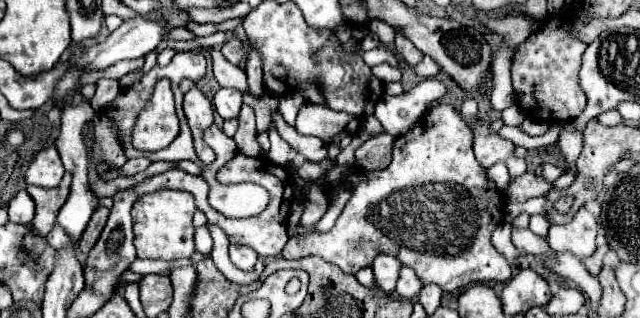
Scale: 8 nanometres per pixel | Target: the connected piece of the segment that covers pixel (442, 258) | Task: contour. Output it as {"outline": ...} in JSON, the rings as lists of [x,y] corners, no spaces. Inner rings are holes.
{"outline":[[[448,104],[434,106],[410,132],[396,138],[388,168],[374,172],[356,168],[348,176],[348,182],[352,184],[352,196],[334,228],[324,234],[314,232],[302,238],[290,238],[282,250],[284,258],[314,254],[336,264],[346,274],[356,274],[360,268],[372,266],[374,256],[388,254],[398,258],[404,266],[410,266],[422,284],[438,284],[444,292],[456,292],[474,282],[506,282],[512,276],[506,258],[490,242],[496,220],[502,220],[500,190],[486,176],[486,168],[478,164],[470,146],[470,126],[456,108]],[[474,188],[480,188],[482,196],[474,196]]]}

